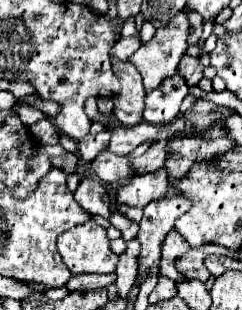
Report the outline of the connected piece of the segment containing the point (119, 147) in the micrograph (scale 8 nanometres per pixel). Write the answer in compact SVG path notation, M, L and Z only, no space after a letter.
M174 120L172 124L164 126L164 128L152 128L152 124L136 124L132 128L114 128L112 132L112 140L110 140L110 152L118 154L118 156L126 156L128 152L132 152L136 146L144 144L144 142L160 142L164 138L172 138L174 134L182 134L182 120Z

